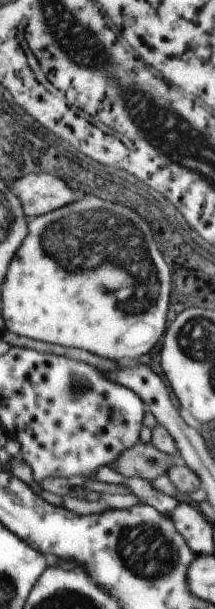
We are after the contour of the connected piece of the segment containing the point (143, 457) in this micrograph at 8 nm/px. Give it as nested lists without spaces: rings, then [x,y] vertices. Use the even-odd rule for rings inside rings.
[[[136,443],[135,447],[125,450],[120,455],[116,468],[112,469],[124,477],[139,477],[151,482],[174,466],[172,456],[161,453],[151,443]]]

